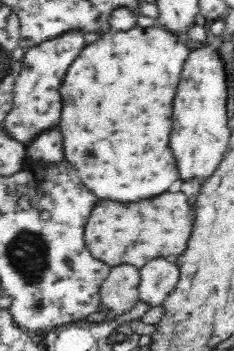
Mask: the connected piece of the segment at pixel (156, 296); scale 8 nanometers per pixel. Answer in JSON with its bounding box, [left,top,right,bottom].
[139,258,179,308]

